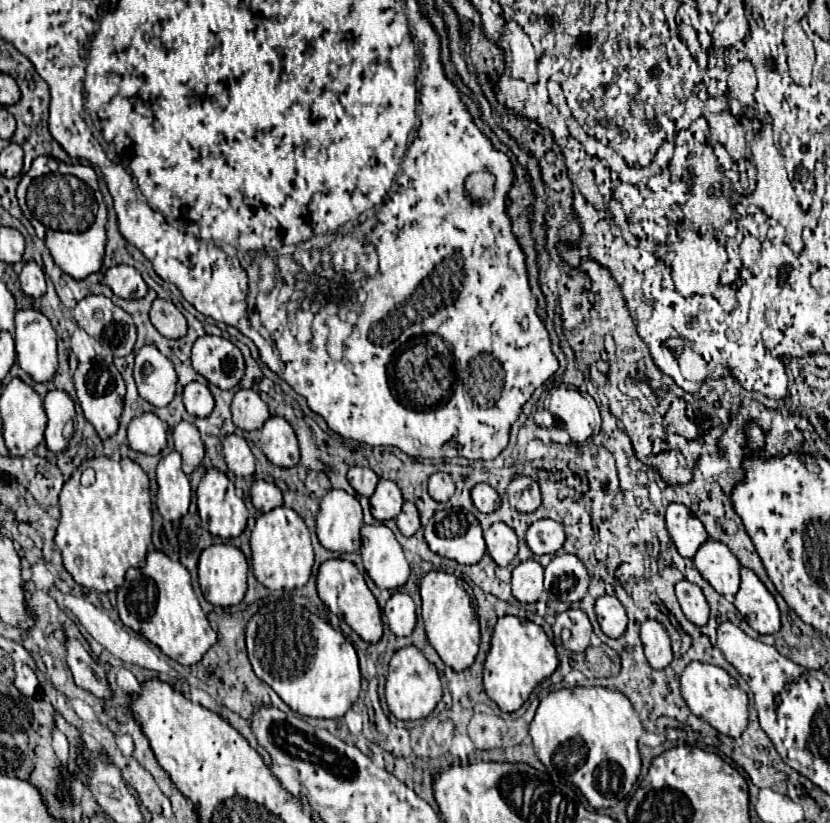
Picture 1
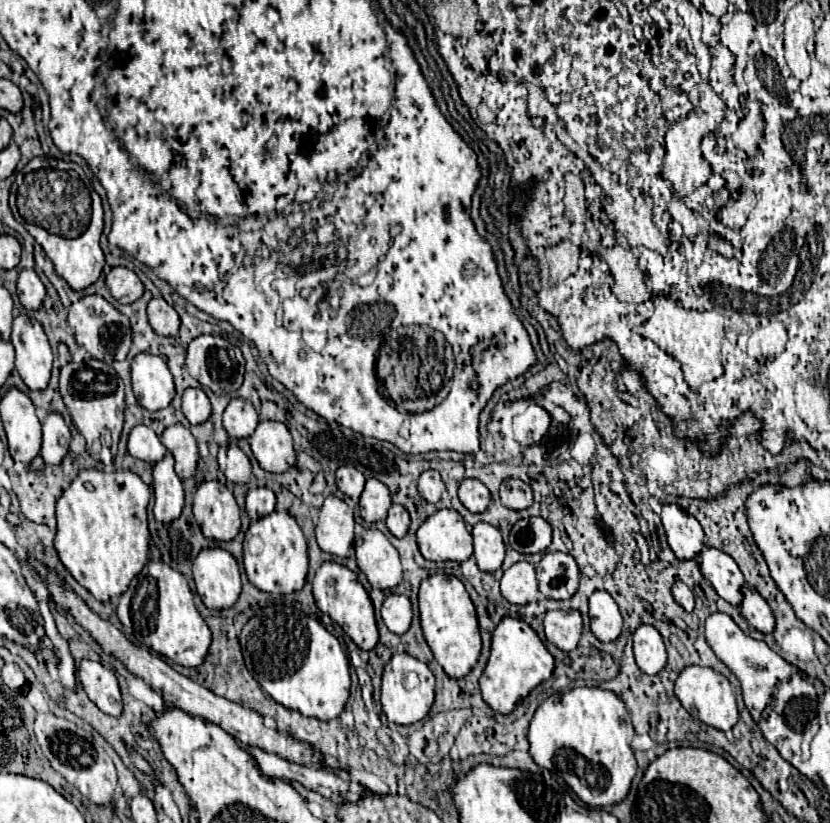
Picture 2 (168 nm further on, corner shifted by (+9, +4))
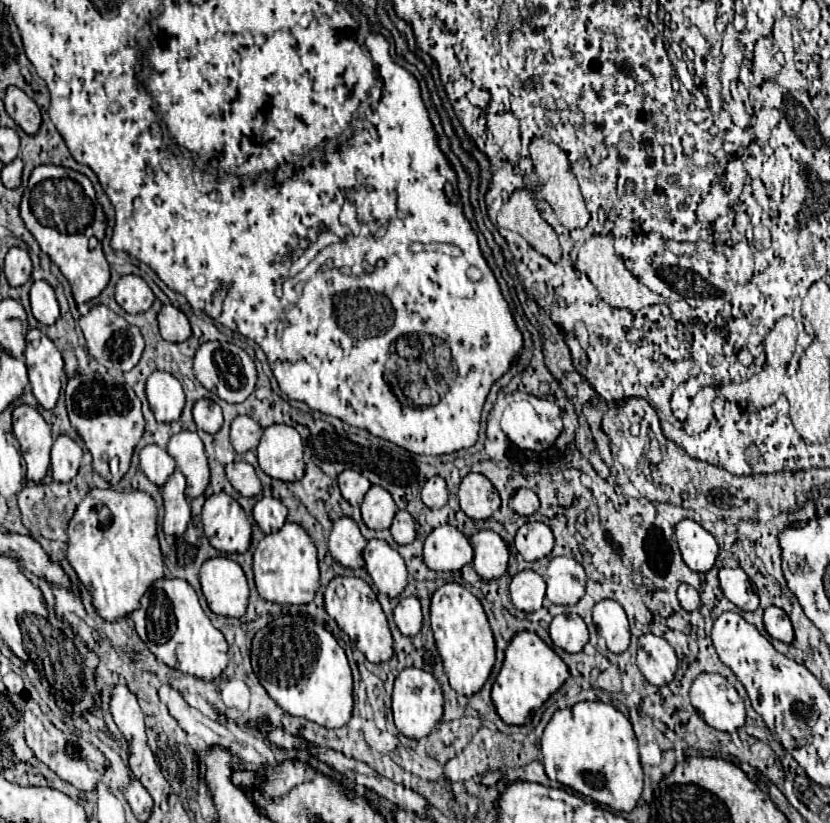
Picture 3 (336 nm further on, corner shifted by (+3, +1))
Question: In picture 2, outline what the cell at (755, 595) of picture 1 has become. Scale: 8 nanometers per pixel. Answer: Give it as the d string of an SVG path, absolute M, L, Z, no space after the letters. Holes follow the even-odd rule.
M744 587L744 599L740 605L740 611L744 615L744 619L756 627L760 633L772 633L774 631L774 615L772 609L768 607L768 603L758 595L758 591Z

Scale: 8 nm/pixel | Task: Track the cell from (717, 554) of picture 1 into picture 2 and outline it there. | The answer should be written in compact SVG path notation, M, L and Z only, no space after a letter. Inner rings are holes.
M704 547L700 551L700 571L714 585L716 593L730 605L738 607L742 601L744 575L730 555L714 547Z

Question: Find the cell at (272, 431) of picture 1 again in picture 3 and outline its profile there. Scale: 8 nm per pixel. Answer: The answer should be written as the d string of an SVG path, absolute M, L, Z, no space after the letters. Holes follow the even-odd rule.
M286 424L268 426L258 444L258 462L270 478L300 480L304 476L300 434Z

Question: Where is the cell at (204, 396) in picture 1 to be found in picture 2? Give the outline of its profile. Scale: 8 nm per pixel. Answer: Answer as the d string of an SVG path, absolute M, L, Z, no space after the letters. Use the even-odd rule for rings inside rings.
M186 389L184 397L182 397L182 413L184 417L190 421L190 425L200 425L204 421L208 421L212 407L210 407L210 399L206 397L206 393L202 389Z

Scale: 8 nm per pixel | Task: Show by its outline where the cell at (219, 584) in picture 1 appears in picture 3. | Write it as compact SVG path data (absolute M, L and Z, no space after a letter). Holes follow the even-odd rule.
M216 556L202 564L200 584L214 614L240 618L248 606L248 582L238 562Z

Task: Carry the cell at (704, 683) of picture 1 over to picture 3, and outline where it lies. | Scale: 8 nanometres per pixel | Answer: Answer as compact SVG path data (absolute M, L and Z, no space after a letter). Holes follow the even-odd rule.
M700 674L692 682L690 700L700 718L720 732L736 732L746 722L744 700L720 674Z

